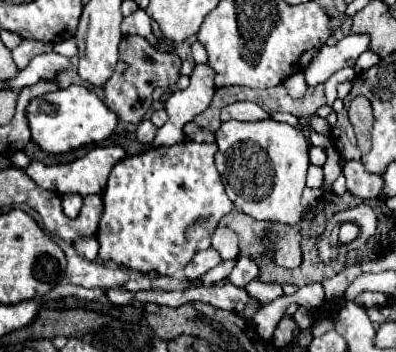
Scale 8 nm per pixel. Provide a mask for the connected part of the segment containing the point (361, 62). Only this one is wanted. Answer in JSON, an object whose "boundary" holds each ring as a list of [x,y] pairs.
{"boundary":[[[367,50],[367,52],[363,52],[363,54],[357,58],[353,70],[355,70],[355,74],[359,74],[359,70],[367,70],[367,68],[371,68],[375,62],[379,62],[379,58],[375,56],[375,52]]]}

